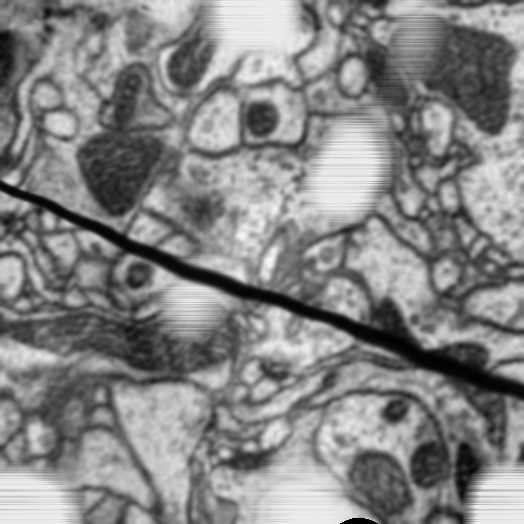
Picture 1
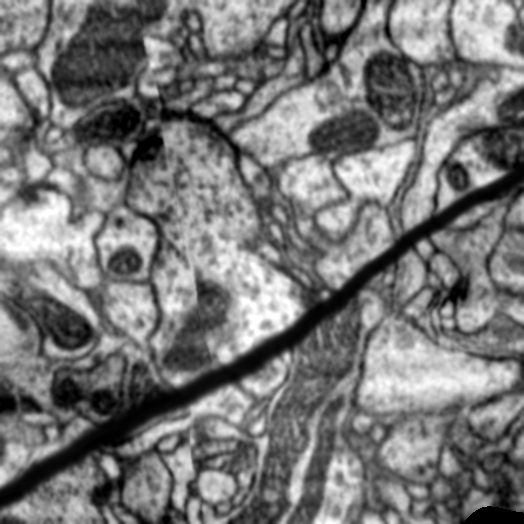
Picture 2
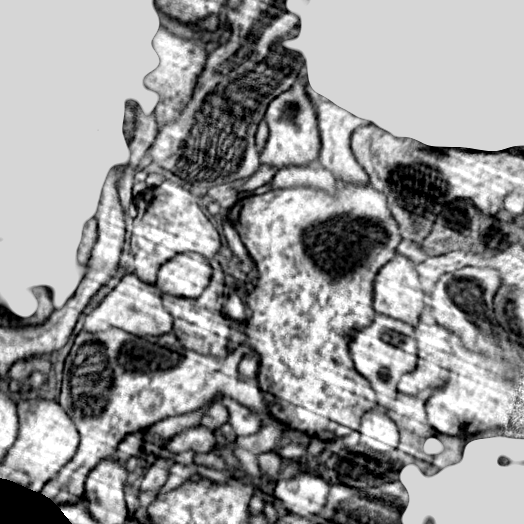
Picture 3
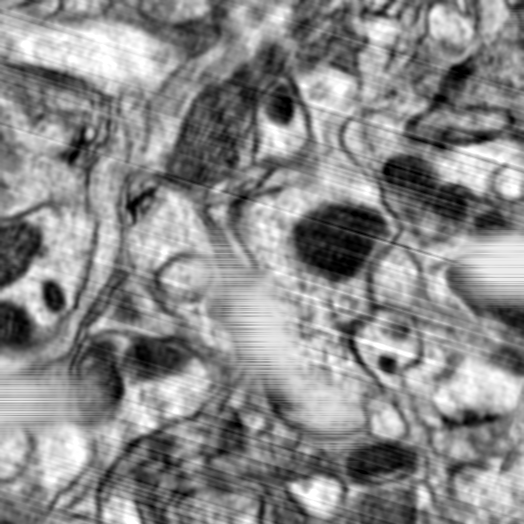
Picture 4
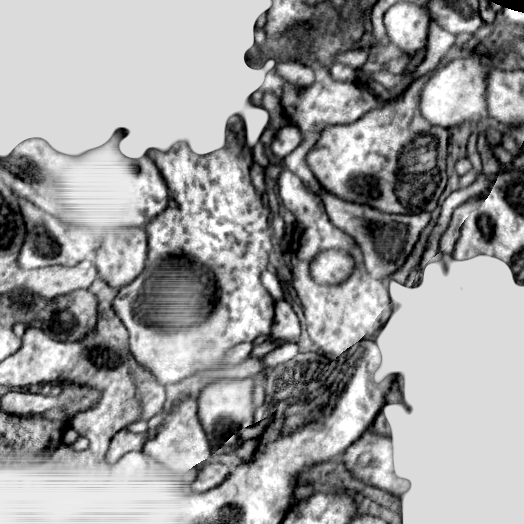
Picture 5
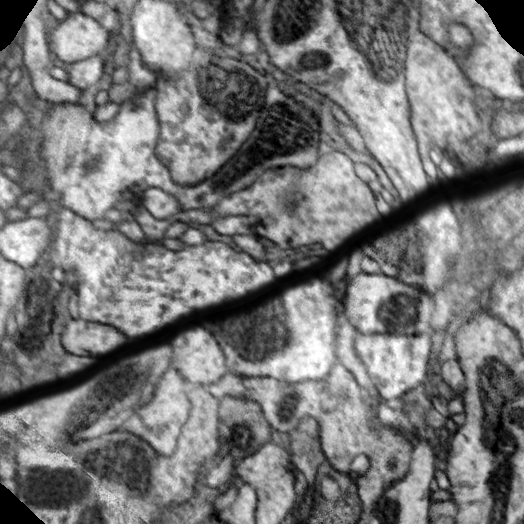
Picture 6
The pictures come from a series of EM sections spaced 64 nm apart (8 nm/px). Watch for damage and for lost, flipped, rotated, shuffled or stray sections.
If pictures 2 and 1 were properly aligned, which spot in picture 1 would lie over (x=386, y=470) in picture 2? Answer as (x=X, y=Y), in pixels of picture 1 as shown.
(x=55, y=436)

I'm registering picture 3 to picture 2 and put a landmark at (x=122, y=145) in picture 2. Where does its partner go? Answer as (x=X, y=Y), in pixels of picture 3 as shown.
(x=359, y=445)

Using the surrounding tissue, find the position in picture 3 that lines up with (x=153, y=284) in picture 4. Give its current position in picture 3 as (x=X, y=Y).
(x=152, y=278)

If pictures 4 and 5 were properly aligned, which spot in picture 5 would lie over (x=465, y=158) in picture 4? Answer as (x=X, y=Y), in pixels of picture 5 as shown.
(x=42, y=368)

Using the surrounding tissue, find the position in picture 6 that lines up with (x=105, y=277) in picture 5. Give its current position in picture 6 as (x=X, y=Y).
(x=208, y=379)

